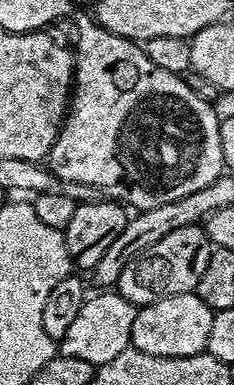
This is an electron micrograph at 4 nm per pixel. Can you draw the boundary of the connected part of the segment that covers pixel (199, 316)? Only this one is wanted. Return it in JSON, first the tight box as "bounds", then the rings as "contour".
{"bounds":[131,292,215,358],"contour":[[[197,292],[168,296],[147,306],[139,306],[136,320],[132,320],[131,347],[148,356],[161,358],[187,358],[203,353],[208,344],[208,332],[212,332],[215,311],[200,300]]]}

